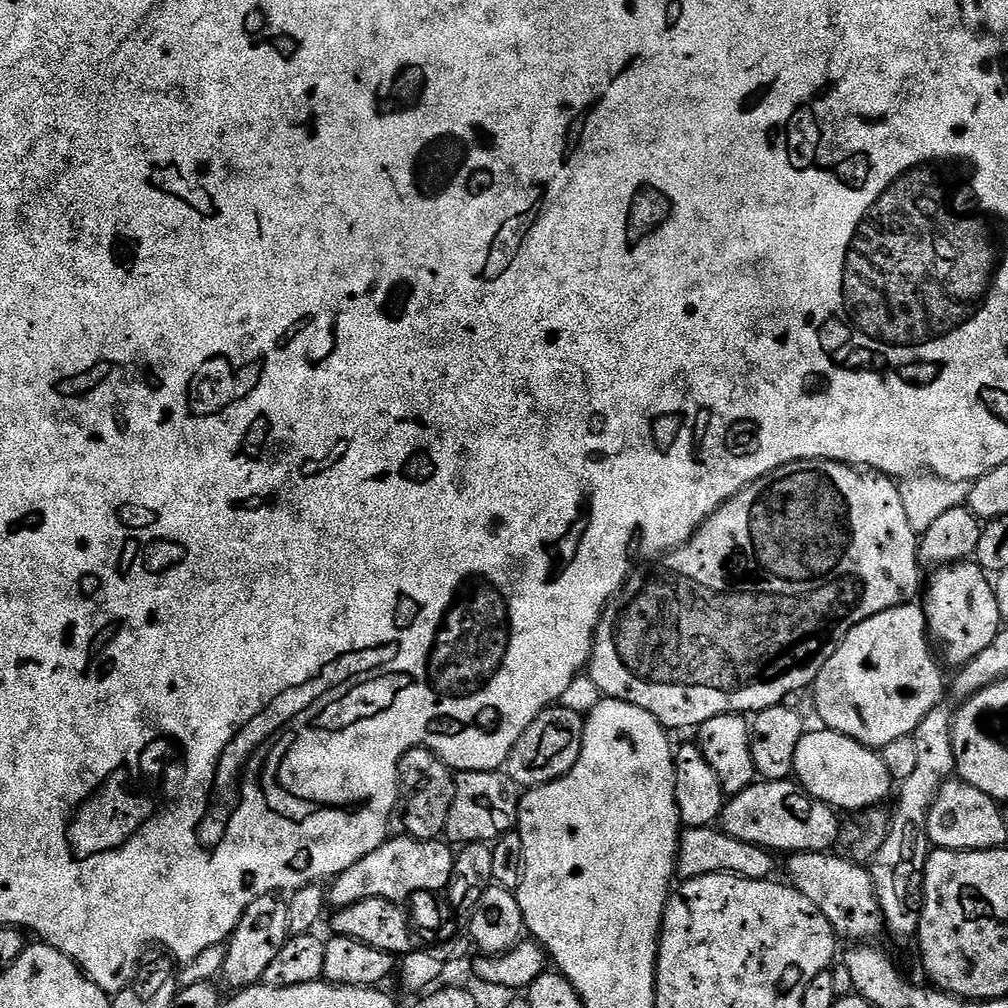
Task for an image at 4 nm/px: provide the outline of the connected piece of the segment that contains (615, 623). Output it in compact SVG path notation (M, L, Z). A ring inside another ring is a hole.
M795 460L747 484L719 510L710 514L710 518L706 518L696 529L687 544L663 553L655 562L641 568L644 568L641 572L640 569L633 571L605 608L596 627L596 635L592 638L592 656L588 659L586 674L598 686L601 697L630 702L646 710L646 714L650 714L668 730L696 730L718 714L755 714L763 708L785 703L789 699L787 696L792 698L805 689L811 689L822 666L850 629L874 614L882 614L882 610L915 601L922 592L918 534L906 518L899 483L882 472L861 470L837 460Z

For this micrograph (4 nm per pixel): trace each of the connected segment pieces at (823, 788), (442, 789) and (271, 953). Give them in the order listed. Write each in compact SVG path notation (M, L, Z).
M805 731L794 754L794 776L801 786L814 798L826 802L841 813L863 813L883 805L880 803L888 795L888 799L893 795L894 781L879 751L867 748L854 738L843 736L841 732L819 731Z
M412 748L400 760L400 800L402 801L402 812L404 808L403 831L409 836L419 840L435 840L444 836L446 818L450 814L450 806L454 802L454 790L456 782L453 769L443 764L429 748Z
M272 893L250 902L250 906L242 914L238 926L227 941L222 979L224 978L232 990L251 988L261 983L266 974L266 966L274 962L274 957L277 956L278 950L282 950L289 935L290 910L283 895Z

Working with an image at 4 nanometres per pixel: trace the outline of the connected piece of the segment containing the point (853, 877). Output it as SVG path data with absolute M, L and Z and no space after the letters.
M831 851L827 852L794 852L787 857L788 860L788 876L794 887L802 894L806 894L806 898L810 898L810 902L814 902L814 906L818 906L818 910L822 910L822 914L830 922L830 926L834 929L837 937L844 936L848 942L872 942L875 936L885 935L884 918L880 915L880 903L876 897L876 887L872 881L872 873L863 863L857 862L855 859L843 860L840 856L832 856Z

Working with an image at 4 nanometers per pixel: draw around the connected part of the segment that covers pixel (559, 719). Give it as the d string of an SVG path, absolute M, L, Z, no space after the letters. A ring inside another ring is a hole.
M553 706L538 714L530 726L526 726L526 734L518 738L512 753L508 755L506 771L508 777L521 789L536 788L540 784L549 784L562 778L578 762L582 750L585 717L574 710L566 710Z

